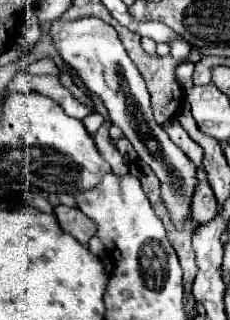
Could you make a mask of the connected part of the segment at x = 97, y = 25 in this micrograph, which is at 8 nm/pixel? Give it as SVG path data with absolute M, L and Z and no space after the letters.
M99 18L53 22L51 40L55 42L55 48L59 50L65 64L75 68L87 88L101 98L101 102L109 110L111 122L123 130L125 138L133 144L139 158L151 166L161 182L161 198L169 210L171 222L177 230L183 230L185 222L191 220L191 200L197 186L197 168L185 156L185 152L169 140L163 126L155 122L145 80L127 56L115 28Z

